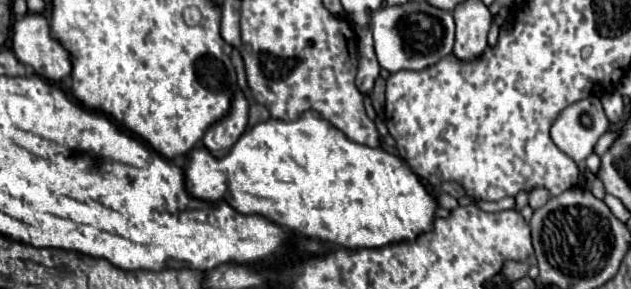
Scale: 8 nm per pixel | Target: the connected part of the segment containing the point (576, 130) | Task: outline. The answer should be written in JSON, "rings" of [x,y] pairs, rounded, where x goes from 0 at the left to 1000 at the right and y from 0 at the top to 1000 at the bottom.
{"rings":[[[938,329],[891,377],[875,426],[872,467],[891,529],[906,543],[913,564],[922,564],[964,439],[967,419],[954,377],[954,356]]]}

